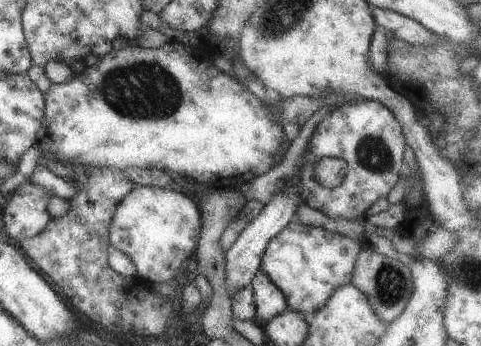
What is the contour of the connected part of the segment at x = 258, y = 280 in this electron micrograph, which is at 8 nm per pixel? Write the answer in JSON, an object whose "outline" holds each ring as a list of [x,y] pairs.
{"outline":[[[261,269],[255,272],[249,285],[259,320],[269,320],[287,308],[285,297]]]}

